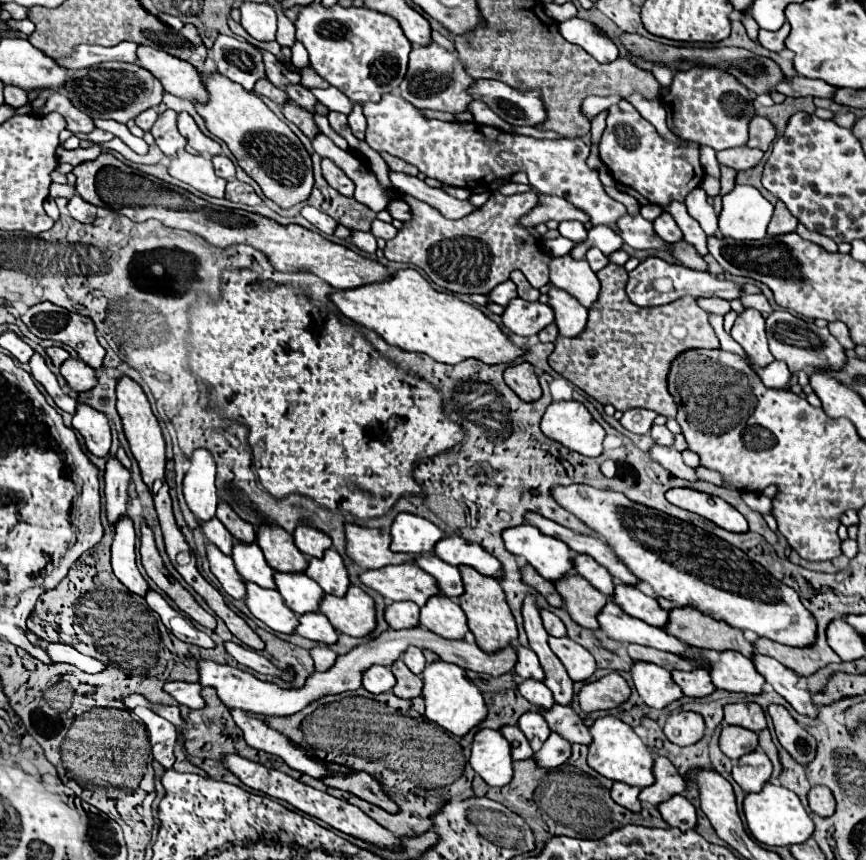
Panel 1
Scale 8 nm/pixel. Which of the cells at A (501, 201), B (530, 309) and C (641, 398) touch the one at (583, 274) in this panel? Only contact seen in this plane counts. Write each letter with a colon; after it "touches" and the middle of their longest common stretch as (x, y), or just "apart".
A: touches (547, 269)
B: apart
C: touches (598, 291)

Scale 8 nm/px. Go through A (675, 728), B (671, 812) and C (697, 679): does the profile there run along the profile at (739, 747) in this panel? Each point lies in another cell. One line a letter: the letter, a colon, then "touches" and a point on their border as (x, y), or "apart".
A: apart
B: apart
C: apart

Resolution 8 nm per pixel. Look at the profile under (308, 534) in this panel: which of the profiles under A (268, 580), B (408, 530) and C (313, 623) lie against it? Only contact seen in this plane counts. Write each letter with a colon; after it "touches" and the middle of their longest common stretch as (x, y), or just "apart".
A: apart
B: apart
C: apart

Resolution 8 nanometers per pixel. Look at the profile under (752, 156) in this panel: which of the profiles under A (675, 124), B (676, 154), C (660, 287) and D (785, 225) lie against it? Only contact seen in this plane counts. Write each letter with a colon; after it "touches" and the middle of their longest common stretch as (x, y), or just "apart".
A: touches (731, 147)
B: apart
C: apart
D: apart

